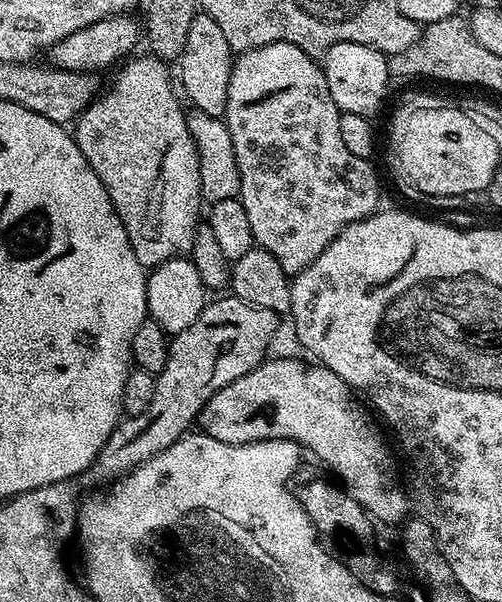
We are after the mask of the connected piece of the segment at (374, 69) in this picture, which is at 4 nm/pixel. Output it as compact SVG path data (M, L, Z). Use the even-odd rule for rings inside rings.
M337 42L337 46L329 46L329 50L323 53L321 67L325 74L325 82L329 86L329 94L340 112L375 118L379 107L383 104L383 99L387 96L387 80L392 79L388 57L382 52L373 50L373 46L361 46L361 42Z

